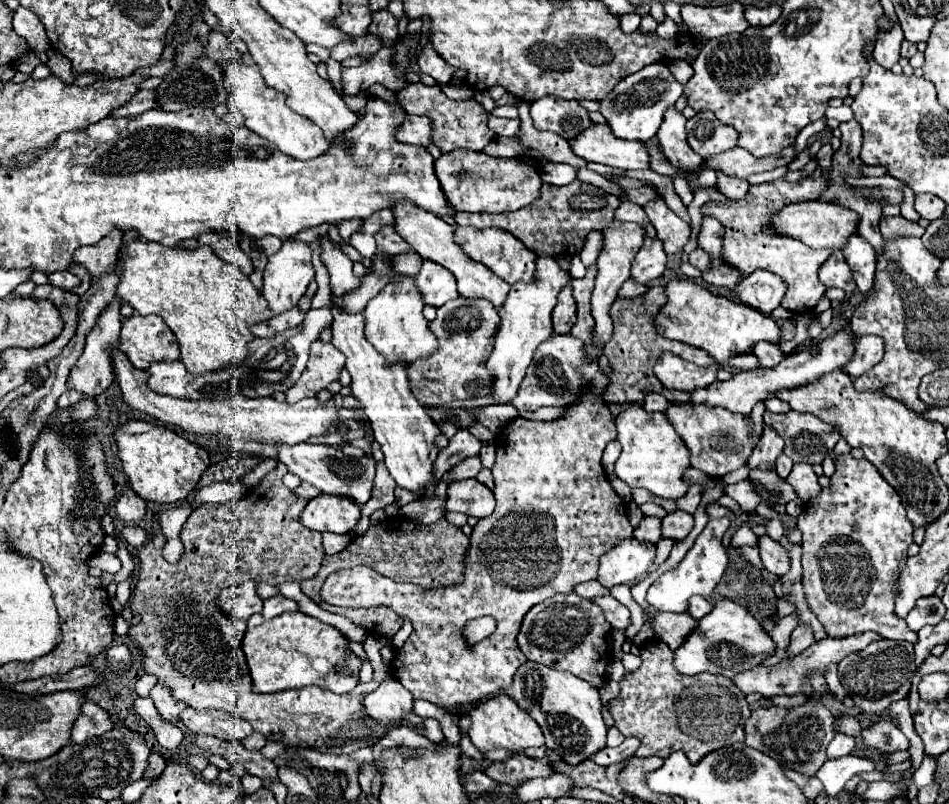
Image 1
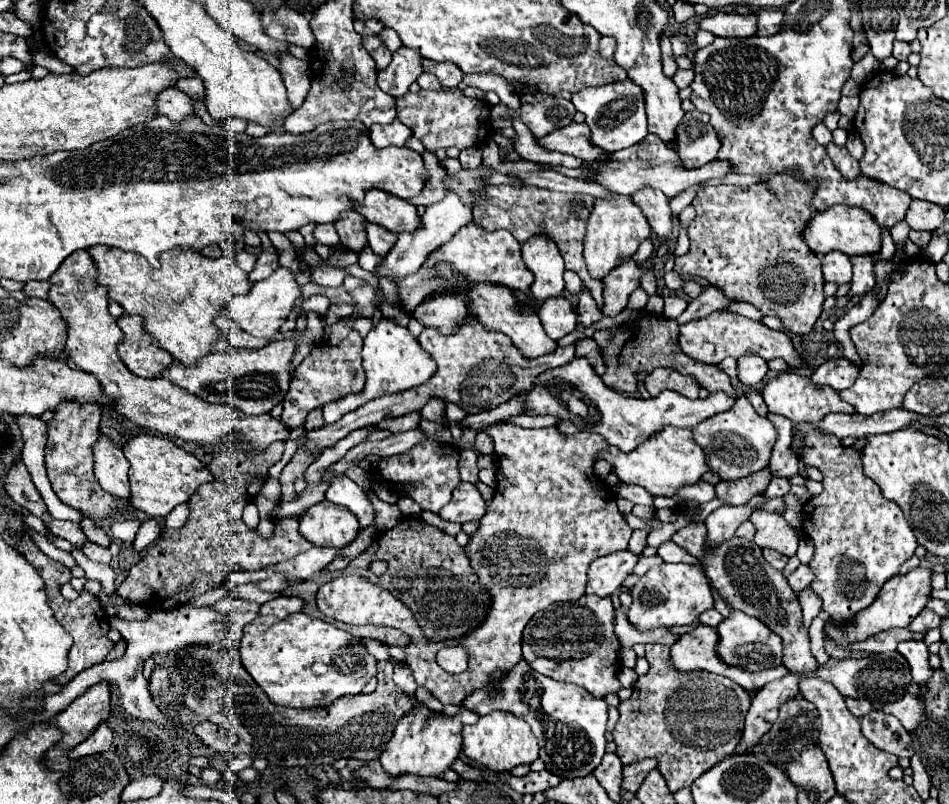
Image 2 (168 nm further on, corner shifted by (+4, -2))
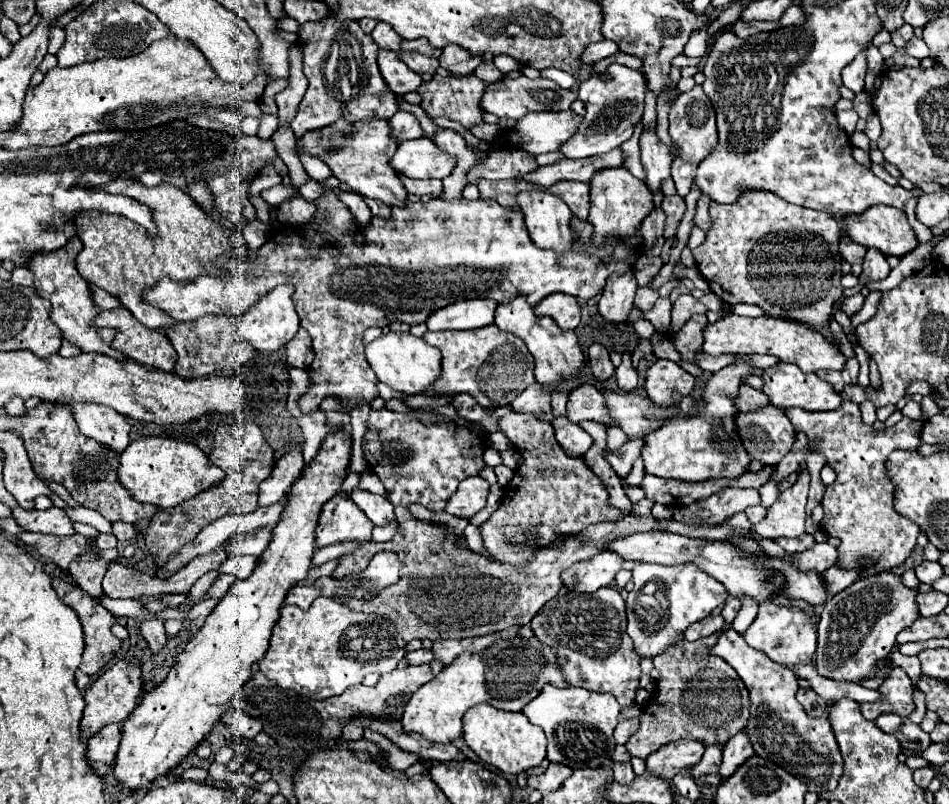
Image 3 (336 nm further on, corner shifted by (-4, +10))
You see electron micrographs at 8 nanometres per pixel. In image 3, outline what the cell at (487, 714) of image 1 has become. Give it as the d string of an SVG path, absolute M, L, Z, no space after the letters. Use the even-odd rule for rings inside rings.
M487 703L475 705L463 715L463 739L467 745L489 765L503 773L521 773L539 765L545 757L545 735L539 727L531 725L523 713L495 709Z

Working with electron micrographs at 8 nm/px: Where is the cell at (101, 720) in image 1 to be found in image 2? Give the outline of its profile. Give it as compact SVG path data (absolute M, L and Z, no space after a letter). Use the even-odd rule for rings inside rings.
M103 723L97 727L97 731L85 739L83 743L79 743L71 753L69 757L71 759L81 759L81 757L87 757L87 755L95 755L95 753L103 753L103 751L109 751L111 749L111 743L113 743L113 733L111 729Z

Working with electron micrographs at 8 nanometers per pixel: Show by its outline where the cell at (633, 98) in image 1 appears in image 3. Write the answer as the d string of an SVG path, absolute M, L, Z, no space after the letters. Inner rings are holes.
M611 63L605 73L591 71L591 77L581 83L579 99L585 103L587 113L585 113L585 119L583 119L577 135L573 135L571 141L563 143L563 147L561 147L563 155L569 159L603 155L603 153L619 147L633 135L635 125L643 117L645 91L647 91L647 81L643 79L643 73L629 69L625 65L619 65L619 63ZM605 73L611 75L611 79L603 79Z

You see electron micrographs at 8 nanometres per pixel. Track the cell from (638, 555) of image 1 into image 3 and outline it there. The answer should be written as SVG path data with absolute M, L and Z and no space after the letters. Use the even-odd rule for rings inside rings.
M603 551L587 561L579 561L563 571L563 585L567 589L577 589L583 593L597 591L599 587L607 587L613 583L617 571L621 571L623 557L615 551Z

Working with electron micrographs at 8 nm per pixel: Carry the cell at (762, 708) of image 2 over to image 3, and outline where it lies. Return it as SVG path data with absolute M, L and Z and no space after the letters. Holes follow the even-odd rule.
M741 731L739 735L731 737L727 741L727 745L723 747L723 763L721 763L721 777L725 779L727 775L731 775L731 771L735 771L735 767L739 767L739 763L743 763L745 759L749 759L755 751L751 745L751 739L747 739L749 735L745 731Z

